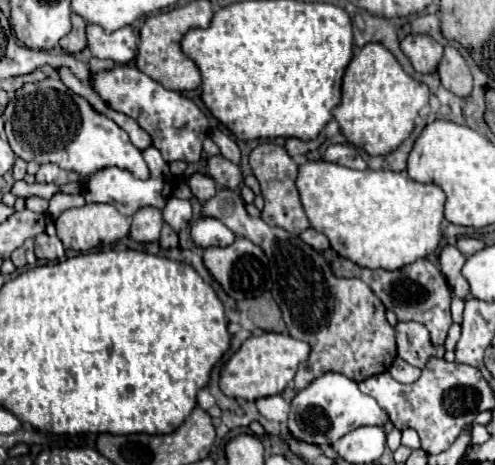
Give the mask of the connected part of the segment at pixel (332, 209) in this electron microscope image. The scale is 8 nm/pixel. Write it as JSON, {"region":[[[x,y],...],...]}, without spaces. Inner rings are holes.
{"region":[[[306,162],[298,168],[296,188],[300,192],[300,202],[310,220],[310,226],[324,232],[330,240],[334,252],[350,258],[364,268],[384,268],[398,270],[420,258],[432,254],[442,238],[444,222],[444,192],[436,184],[420,184],[410,180],[402,172],[392,170],[352,170],[334,162]]]}

